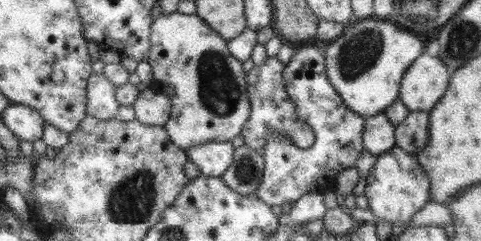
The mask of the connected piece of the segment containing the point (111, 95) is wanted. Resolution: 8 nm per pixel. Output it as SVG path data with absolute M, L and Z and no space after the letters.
M92 74L87 83L87 115L103 121L117 120L117 97L115 87L103 75Z

